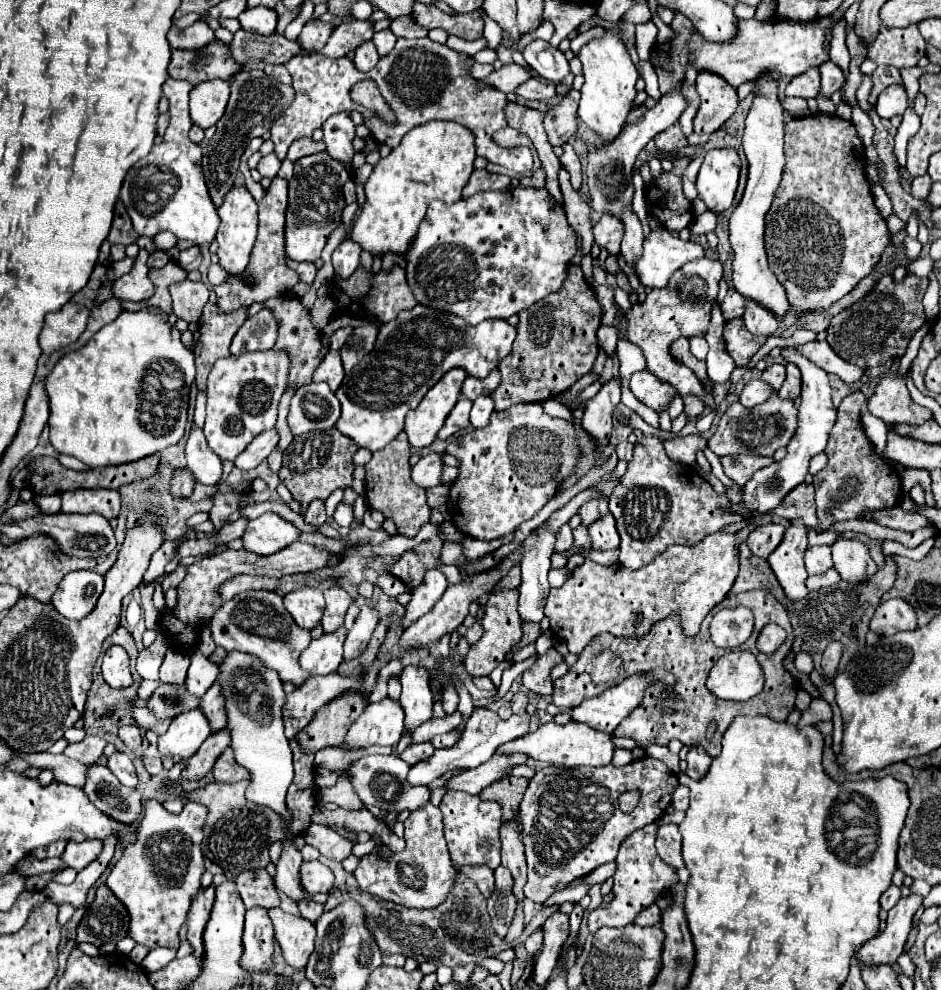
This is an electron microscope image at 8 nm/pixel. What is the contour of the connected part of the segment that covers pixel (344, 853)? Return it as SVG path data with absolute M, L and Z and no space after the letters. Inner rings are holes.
M311 824L309 830L305 830L303 834L305 842L315 846L323 856L327 856L329 860L345 860L351 854L353 844L339 836L337 832L333 832L329 826L321 826L321 824Z

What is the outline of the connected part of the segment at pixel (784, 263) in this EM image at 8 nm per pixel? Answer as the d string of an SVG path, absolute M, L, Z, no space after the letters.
M807 116L807 118L795 118L789 124L785 124L785 166L783 166L781 184L779 184L777 194L773 198L773 204L765 216L765 252L769 258L769 270L773 270L773 274L777 276L781 286L785 288L787 298L801 312L823 312L831 304L841 300L845 294L849 294L857 286L857 282L873 270L873 266L877 264L877 258L881 258L885 246L889 244L887 224L873 204L871 186L865 178L863 168L865 168L865 150L863 150L859 136L857 136L855 126L849 120L841 120L837 116L835 116L835 120L833 120L833 116Z

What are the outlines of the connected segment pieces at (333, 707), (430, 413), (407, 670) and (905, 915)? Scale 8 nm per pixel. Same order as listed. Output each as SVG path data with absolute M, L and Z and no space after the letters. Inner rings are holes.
M357 692L343 694L333 702L321 706L315 718L295 736L301 750L313 750L313 754L327 746L339 746L349 726L365 710L367 700Z
M453 368L441 378L421 400L421 404L411 410L405 418L405 432L411 448L425 448L441 430L449 410L457 404L461 396L461 384L467 378L465 370Z
M405 666L399 678L403 690L399 704L405 712L405 730L413 732L433 714L433 696L429 690L429 672L419 666Z
M911 894L909 898L901 898L897 906L889 910L887 926L883 932L879 932L877 938L863 944L857 952L857 960L861 964L869 966L881 966L881 964L895 964L897 958L903 952L907 934L911 930L911 920L917 908L921 906L923 898L919 894Z

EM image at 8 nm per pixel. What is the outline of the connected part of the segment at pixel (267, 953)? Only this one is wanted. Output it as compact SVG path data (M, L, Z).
M249 908L245 916L241 966L251 974L263 974L271 966L273 954L273 924L265 908Z

